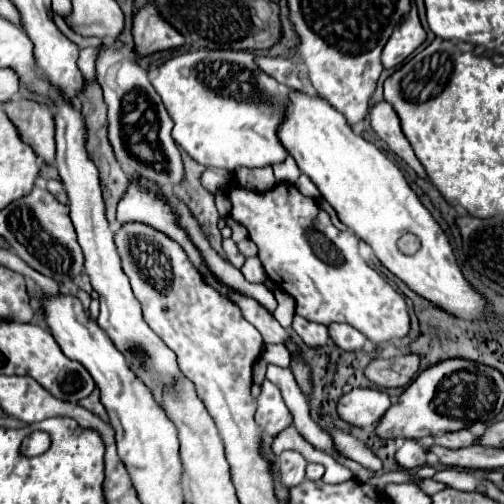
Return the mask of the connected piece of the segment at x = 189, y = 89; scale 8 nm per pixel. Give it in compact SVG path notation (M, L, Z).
M196 50L172 56L158 66L152 86L174 120L172 138L206 168L234 172L236 166L260 168L286 158L276 136L276 128L288 112L286 90L254 64L252 52Z

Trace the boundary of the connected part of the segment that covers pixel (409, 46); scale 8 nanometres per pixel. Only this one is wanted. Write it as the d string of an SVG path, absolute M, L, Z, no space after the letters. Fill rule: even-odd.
M412 8L406 18L394 28L388 44L382 50L384 68L394 68L402 60L406 60L422 42L426 40L426 32L418 20L416 8Z

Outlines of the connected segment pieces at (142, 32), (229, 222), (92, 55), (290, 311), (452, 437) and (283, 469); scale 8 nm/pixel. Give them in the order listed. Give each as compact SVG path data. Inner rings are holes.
M152 2L148 6L140 6L140 10L134 14L134 42L138 54L146 56L158 50L168 50L168 48L178 48L184 44L184 38L176 28L170 26L164 18L160 18L160 12Z
M226 216L224 220L226 220L226 226L228 226L228 228L232 228L232 240L234 240L234 242L240 242L240 240L248 238L248 232L244 230L244 226L240 226L240 222L232 220L230 216Z
M88 47L79 52L78 67L88 81L96 80L97 49Z
M276 288L274 290L274 296L278 300L278 308L274 310L274 316L276 320L282 324L282 326L290 326L292 324L292 318L294 318L294 312L296 312L296 302L292 296L288 296L284 290Z
M458 430L458 432L452 432L452 434L444 434L440 438L436 438L434 442L438 446L444 446L444 448L466 448L466 446L474 446L478 444L478 436L472 434L470 430Z
M286 450L278 456L278 466L280 466L280 476L284 486L298 486L304 478L306 478L306 464L304 458L294 452L294 450Z

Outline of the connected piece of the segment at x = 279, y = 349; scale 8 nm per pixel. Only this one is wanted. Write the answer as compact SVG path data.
M265 345L262 351L262 357L267 364L282 366L282 368L286 368L291 362L291 354L283 345Z

